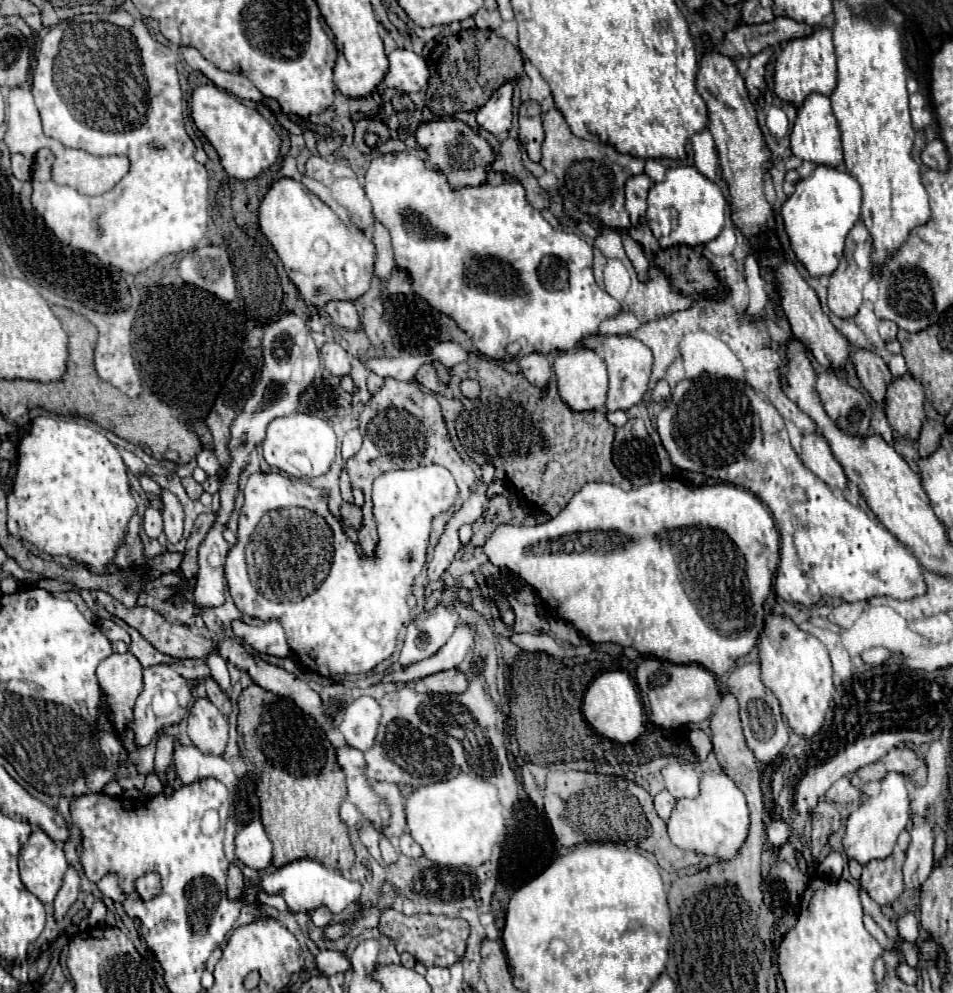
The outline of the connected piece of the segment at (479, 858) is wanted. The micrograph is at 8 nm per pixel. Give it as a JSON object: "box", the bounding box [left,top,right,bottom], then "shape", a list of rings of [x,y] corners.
{"box":[405,773,505,865],"shape":[[[465,773],[455,781],[439,781],[415,789],[405,801],[407,829],[411,837],[421,845],[427,859],[439,865],[481,865],[489,861],[491,849],[505,829],[501,815],[499,789],[485,781],[477,781]]]}

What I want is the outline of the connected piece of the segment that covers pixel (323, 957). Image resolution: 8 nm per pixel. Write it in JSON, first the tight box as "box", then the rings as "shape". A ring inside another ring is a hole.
{"box":[315,949,349,975],"shape":[[[321,949],[317,955],[315,955],[315,965],[319,969],[319,973],[327,975],[327,961],[331,963],[331,971],[333,973],[345,973],[349,969],[349,961],[343,957],[343,953],[339,951],[333,951],[333,949]],[[325,961],[325,963],[323,963]]]}

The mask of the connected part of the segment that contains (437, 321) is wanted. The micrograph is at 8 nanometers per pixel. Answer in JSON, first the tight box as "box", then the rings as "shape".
{"box":[385,295,473,355],"shape":[[[389,295],[385,299],[385,323],[391,331],[391,337],[393,337],[393,343],[399,351],[403,353],[413,353],[413,355],[419,355],[423,353],[425,349],[431,349],[435,343],[439,341],[455,341],[459,345],[463,345],[467,351],[473,351],[473,345],[471,345],[471,339],[457,327],[457,323],[443,315],[443,313],[437,313],[427,301],[423,301],[421,297],[417,295]]]}

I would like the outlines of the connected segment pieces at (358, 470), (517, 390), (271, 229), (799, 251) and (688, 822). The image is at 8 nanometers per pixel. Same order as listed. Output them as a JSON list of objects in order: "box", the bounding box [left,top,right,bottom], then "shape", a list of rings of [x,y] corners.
[{"box":[347,377,479,557],"shape":[[[385,377],[383,387],[371,397],[371,401],[363,407],[359,415],[359,431],[363,435],[363,447],[357,455],[347,461],[347,473],[353,487],[361,487],[365,493],[363,505],[363,527],[359,529],[359,545],[363,553],[369,557],[375,553],[379,537],[377,523],[373,517],[371,503],[371,485],[373,481],[385,473],[387,469],[413,469],[417,465],[443,465],[451,471],[459,485],[459,501],[465,501],[471,495],[471,487],[479,481],[473,469],[459,457],[449,437],[447,425],[443,421],[443,413],[435,407],[435,397],[431,393],[421,391],[417,381],[399,381],[393,377]]]},{"box":[449,353,629,517],"shape":[[[471,353],[465,363],[459,363],[451,371],[451,383],[449,389],[459,389],[459,383],[463,379],[475,379],[481,385],[481,397],[479,401],[467,401],[465,397],[461,399],[465,405],[465,411],[457,419],[457,437],[461,441],[461,447],[469,453],[469,457],[477,463],[483,465],[485,461],[499,465],[503,463],[507,477],[513,481],[513,485],[533,503],[537,503],[543,511],[547,511],[551,517],[555,517],[567,501],[589,481],[605,481],[613,483],[617,487],[623,487],[629,491],[627,479],[617,471],[611,459],[611,447],[615,439],[615,425],[611,425],[605,417],[605,413],[571,413],[567,405],[559,399],[557,393],[557,383],[555,379],[549,381],[545,397],[541,395],[541,389],[531,385],[521,373],[511,375],[497,363]]]},{"box":[259,177,375,307],"shape":[[[289,177],[275,181],[259,205],[259,227],[309,305],[323,307],[331,297],[353,301],[369,289],[375,271],[373,241],[363,235],[363,229],[345,225],[303,183]]]},{"box":[781,165,861,277],"shape":[[[817,165],[807,179],[799,179],[795,183],[795,193],[783,203],[781,215],[797,259],[813,277],[831,275],[837,269],[843,255],[845,237],[859,219],[859,213],[861,187],[847,171],[829,165]]]},{"box":[667,771,749,861],"shape":[[[723,771],[701,773],[701,793],[695,799],[679,799],[667,823],[671,841],[679,849],[711,855],[721,861],[733,859],[749,835],[749,805],[737,783]]]}]

